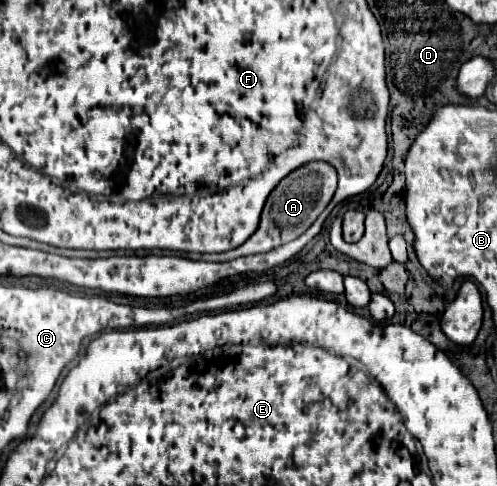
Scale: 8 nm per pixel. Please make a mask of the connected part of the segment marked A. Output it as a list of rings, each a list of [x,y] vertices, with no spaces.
[[[308,162],[308,164],[300,166],[298,170],[290,172],[268,196],[266,206],[262,210],[258,230],[242,246],[238,246],[230,252],[224,252],[224,254],[216,254],[216,262],[226,262],[226,260],[234,260],[240,256],[250,256],[250,254],[260,254],[260,252],[270,252],[286,242],[296,240],[324,212],[324,208],[332,200],[334,192],[336,192],[334,166],[330,166],[326,162]]]

